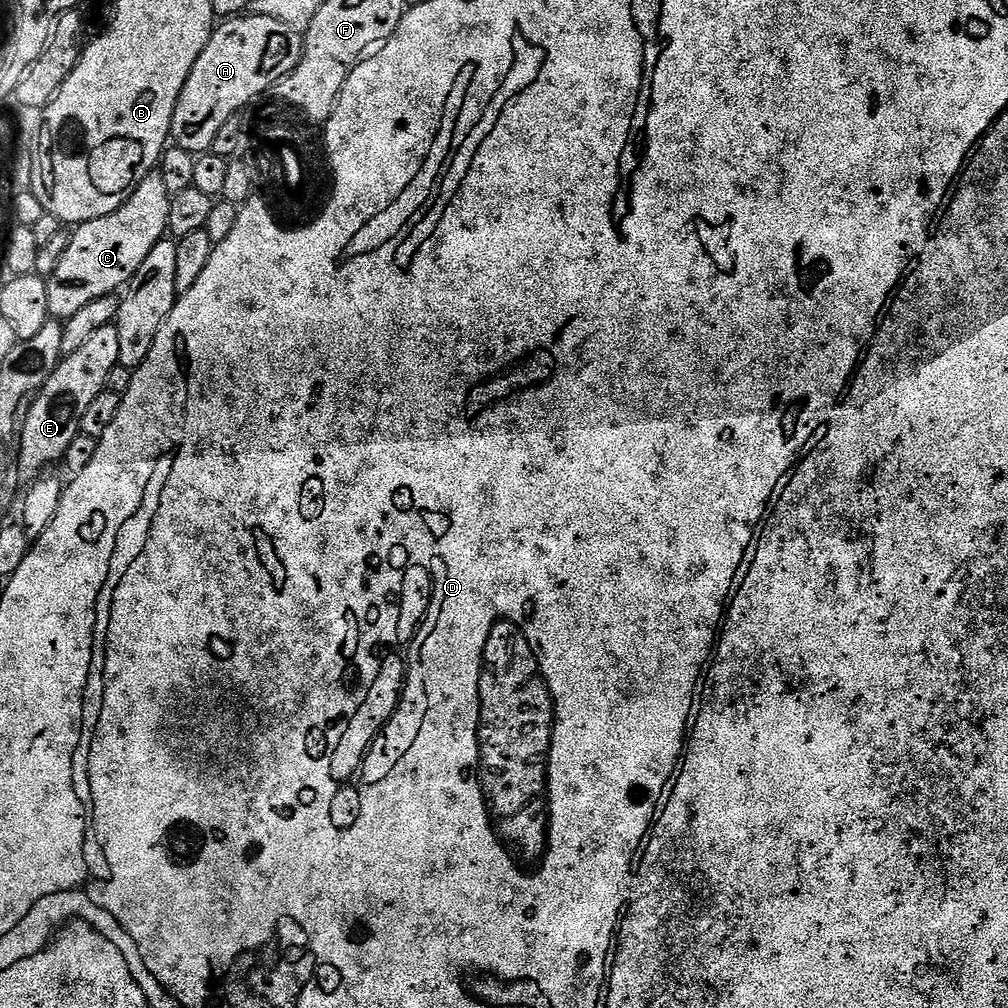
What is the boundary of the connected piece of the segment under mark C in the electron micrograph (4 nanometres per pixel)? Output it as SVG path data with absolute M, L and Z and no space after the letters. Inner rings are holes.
M154 170L149 176L142 178L139 186L130 194L130 198L126 198L126 202L122 202L122 206L118 206L118 210L79 225L72 232L70 246L66 246L62 262L58 262L58 270L54 270L54 274L47 277L49 317L61 322L69 320L74 314L78 314L78 310L82 310L82 306L94 302L94 298L119 293L128 281L134 278L138 266L146 262L146 254L150 254L150 250L154 250L154 246L158 246L158 242L165 239L172 197L172 193L166 190L162 182L162 174Z

